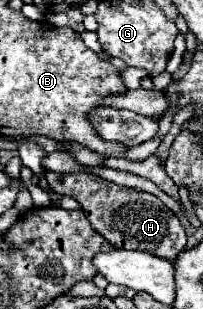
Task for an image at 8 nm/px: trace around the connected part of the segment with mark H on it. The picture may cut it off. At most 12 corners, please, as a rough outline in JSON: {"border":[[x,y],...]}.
{"border":[[45,172],[115,248],[173,260],[187,244],[157,196],[91,172]]}

